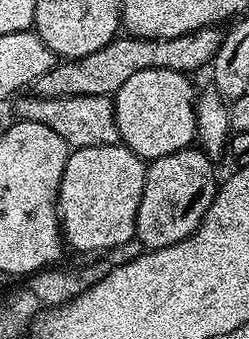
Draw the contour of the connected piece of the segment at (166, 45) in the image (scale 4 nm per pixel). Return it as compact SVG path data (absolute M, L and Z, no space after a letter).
M217 27L199 28L189 35L176 39L142 39L133 36L118 36L101 50L84 55L80 59L62 60L38 78L32 85L39 96L109 96L115 95L123 83L133 74L146 69L170 69L192 74L214 59L222 42L223 33Z

